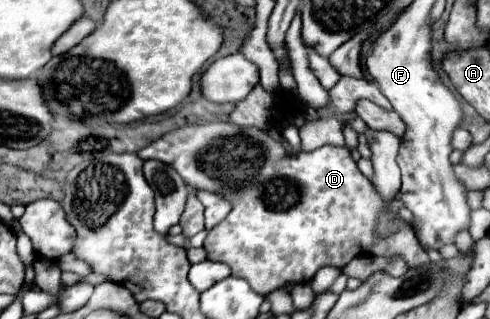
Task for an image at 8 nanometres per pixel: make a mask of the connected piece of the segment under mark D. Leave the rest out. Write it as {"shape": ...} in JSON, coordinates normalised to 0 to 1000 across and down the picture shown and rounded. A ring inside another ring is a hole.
{"shape":[[[457,379],[445,392],[457,392],[457,404],[445,398],[445,423],[433,436],[433,455],[420,455],[420,480],[416,392],[384,392],[339,417],[286,467],[282,486],[294,505],[322,498],[347,517],[388,586],[429,592],[473,636],[465,680],[420,737],[416,787],[429,818],[461,824],[473,862],[498,868],[522,918],[543,925],[580,893],[629,887],[653,837],[678,831],[698,843],[731,799],[816,806],[833,837],[873,831],[873,799],[837,705],[800,743],[763,743],[776,661],[792,649],[812,668],[820,630],[784,636],[759,574],[735,549],[706,461],[661,455],[633,480],[588,492],[576,448],[555,436],[543,404],[482,398]],[[453,486],[531,486],[535,511],[510,567],[494,586],[473,586],[473,536],[457,524],[453,555]]]}

